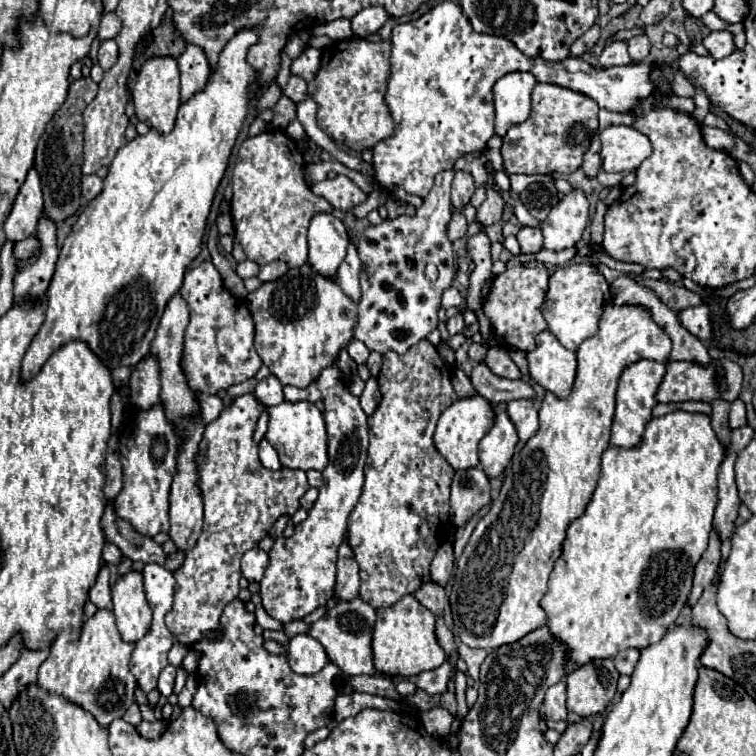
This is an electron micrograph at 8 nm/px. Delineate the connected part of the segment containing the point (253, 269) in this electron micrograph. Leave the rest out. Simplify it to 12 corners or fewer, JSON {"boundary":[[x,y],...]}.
{"boundary":[[249,259],[237,265],[237,275],[255,277],[259,265]]}

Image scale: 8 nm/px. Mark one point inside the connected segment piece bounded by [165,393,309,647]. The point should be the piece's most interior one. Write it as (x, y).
(242, 499)

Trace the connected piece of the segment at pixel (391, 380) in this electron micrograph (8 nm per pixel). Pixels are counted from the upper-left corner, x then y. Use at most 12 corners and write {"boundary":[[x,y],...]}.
{"boundary":[[427,339],[387,351],[349,515],[359,597],[391,607],[429,579],[455,469],[457,401]]}

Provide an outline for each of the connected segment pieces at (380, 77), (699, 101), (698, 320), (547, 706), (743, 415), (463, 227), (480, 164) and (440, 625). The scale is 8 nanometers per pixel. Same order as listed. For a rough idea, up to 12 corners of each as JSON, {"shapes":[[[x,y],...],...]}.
{"shapes":[[[345,39],[309,83],[317,125],[361,153],[393,135],[389,41]],[[705,91],[695,95],[693,119],[701,125],[709,113],[709,97]],[[707,305],[683,309],[679,321],[703,343],[713,337]],[[565,683],[551,685],[545,693],[543,715],[551,721],[567,717]],[[741,399],[733,401],[729,427],[747,425],[747,409]],[[461,211],[451,215],[447,235],[451,241],[467,233],[467,221]],[[469,153],[457,159],[455,169],[473,175],[477,187],[487,183],[485,153]],[[437,621],[437,637],[447,655],[457,653],[453,633]]]}

